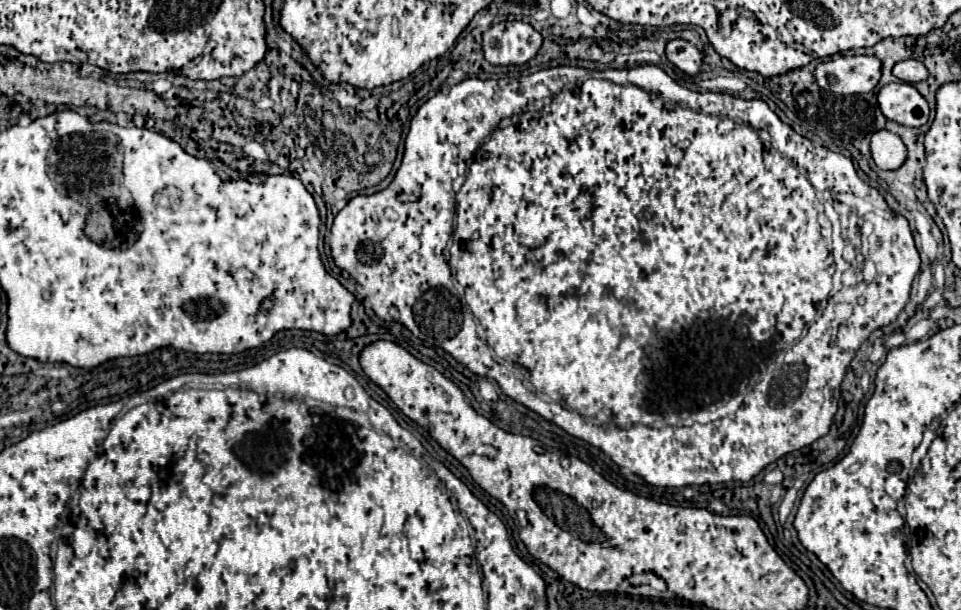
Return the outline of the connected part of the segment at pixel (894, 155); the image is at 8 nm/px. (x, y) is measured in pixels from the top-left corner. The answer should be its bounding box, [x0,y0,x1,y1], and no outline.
[870,129,908,171]

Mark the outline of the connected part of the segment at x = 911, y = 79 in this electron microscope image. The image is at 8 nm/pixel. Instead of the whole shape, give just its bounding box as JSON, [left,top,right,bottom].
[894,59,928,83]

